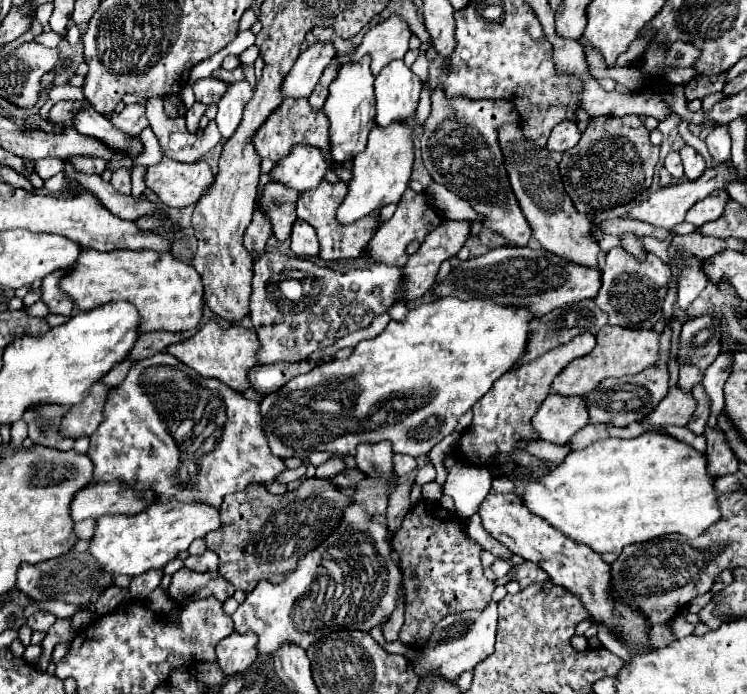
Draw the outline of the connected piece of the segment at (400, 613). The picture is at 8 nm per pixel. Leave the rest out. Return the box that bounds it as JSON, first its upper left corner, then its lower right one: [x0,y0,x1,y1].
[381,588,405,642]

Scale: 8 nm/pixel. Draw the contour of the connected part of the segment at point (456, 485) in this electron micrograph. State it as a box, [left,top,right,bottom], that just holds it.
[442,461,494,519]

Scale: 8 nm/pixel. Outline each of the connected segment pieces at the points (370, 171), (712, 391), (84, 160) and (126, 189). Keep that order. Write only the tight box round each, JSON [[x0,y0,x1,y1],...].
[[336,123,414,225],[702,351,730,427],[70,157,106,175],[110,167,130,193]]

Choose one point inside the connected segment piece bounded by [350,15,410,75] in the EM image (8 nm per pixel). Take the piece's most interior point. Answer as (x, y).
(388, 40)

